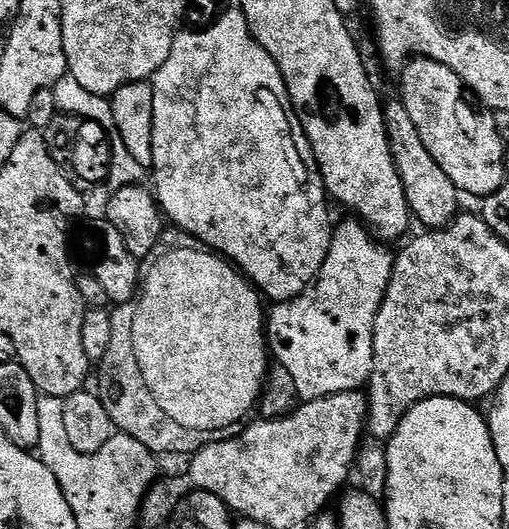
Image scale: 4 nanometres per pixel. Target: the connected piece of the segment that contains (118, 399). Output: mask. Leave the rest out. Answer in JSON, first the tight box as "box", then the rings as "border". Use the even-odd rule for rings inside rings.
{"box":[97,294,251,456],"border":[[[137,294],[133,301],[127,301],[121,306],[114,307],[111,316],[113,320],[113,340],[109,340],[109,352],[105,352],[102,362],[98,363],[97,366],[97,374],[99,370],[97,393],[101,404],[105,404],[105,412],[109,412],[109,420],[113,420],[116,431],[133,436],[133,440],[137,440],[137,444],[145,444],[145,448],[156,456],[162,456],[162,454],[186,454],[186,456],[192,456],[212,443],[240,435],[251,422],[251,414],[246,411],[238,418],[235,418],[235,421],[228,422],[224,426],[199,429],[198,427],[183,425],[183,422],[179,422],[178,418],[173,418],[171,414],[167,413],[167,410],[163,409],[162,402],[159,402],[154,391],[151,390],[151,383],[147,381],[147,374],[144,374],[144,361],[140,359],[139,348],[135,343],[135,323],[142,302],[143,297]]]}

